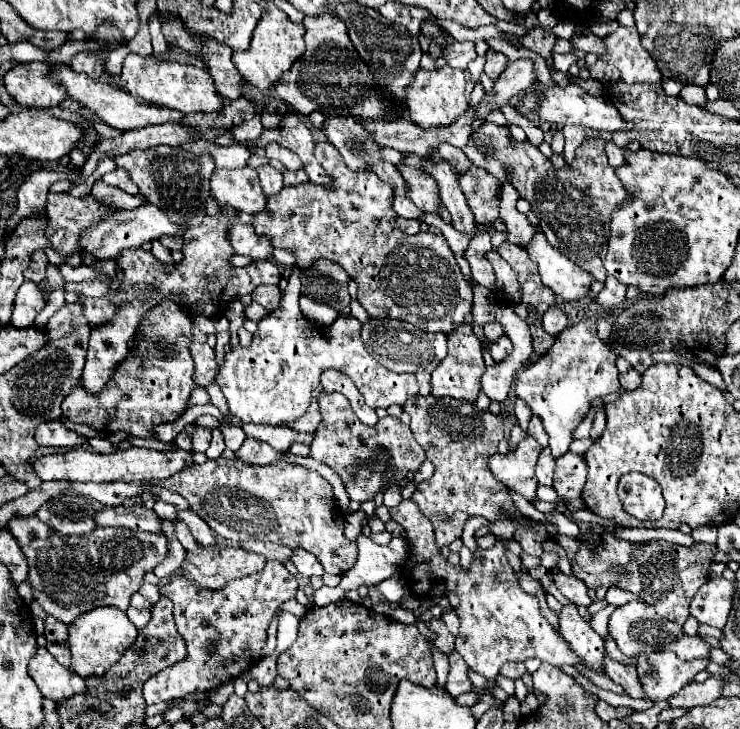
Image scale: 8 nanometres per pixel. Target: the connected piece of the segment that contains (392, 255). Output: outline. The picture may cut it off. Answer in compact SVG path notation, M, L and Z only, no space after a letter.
M329 142L317 144L315 156L319 164L335 180L335 186L325 188L325 186L315 186L307 182L299 186L285 186L281 194L267 196L265 210L253 214L255 232L261 236L267 236L269 242L273 242L273 248L291 252L295 256L295 266L301 270L311 268L321 258L339 264L349 274L349 278L357 282L359 286L357 300L373 318L391 316L391 318L405 320L417 326L419 330L443 332L443 334L455 330L461 322L465 322L473 306L473 290L463 280L461 268L447 240L441 234L435 236L431 232L425 232L425 234L419 232L415 236L403 234L395 224L397 214L393 212L393 206L391 206L391 196L393 196L391 186L379 180L373 172L349 170L343 162L343 156L333 144Z

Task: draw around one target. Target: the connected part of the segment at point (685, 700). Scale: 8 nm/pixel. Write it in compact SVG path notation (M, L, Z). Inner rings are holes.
M711 676L705 682L691 682L685 684L679 694L669 698L669 706L679 708L693 708L693 706L705 706L717 698L721 698L721 684L723 680L719 676Z

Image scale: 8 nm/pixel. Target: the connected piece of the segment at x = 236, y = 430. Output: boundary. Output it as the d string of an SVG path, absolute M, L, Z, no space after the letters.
M232 425L223 426L223 436L226 446L233 451L237 451L241 447L246 437L240 427Z

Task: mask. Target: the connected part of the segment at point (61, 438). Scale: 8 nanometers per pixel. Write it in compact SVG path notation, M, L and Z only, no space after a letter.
M61 420L43 422L41 426L37 426L35 438L37 438L39 446L63 446L63 448L81 446L87 442L85 436L79 436L79 434L67 430Z

